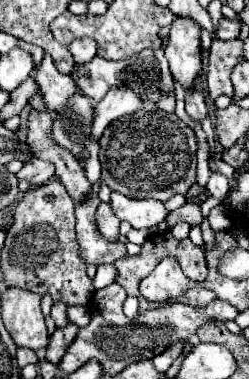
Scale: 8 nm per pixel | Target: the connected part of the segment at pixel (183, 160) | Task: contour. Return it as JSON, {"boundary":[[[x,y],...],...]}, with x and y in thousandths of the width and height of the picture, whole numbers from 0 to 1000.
{"boundary":[[[618,285],[618,290],[586,290],[586,306],[498,306],[498,311],[450,322],[442,338],[426,338],[426,348],[402,364],[402,391],[410,391],[410,412],[402,412],[410,480],[434,485],[442,501],[530,501],[530,522],[618,522],[618,528],[667,533],[699,512],[747,512],[763,501],[763,491],[787,485],[787,396],[795,396],[787,359],[779,359],[779,343],[755,327],[739,327],[707,301],[675,301],[675,296],[651,296],[643,285]]]}

